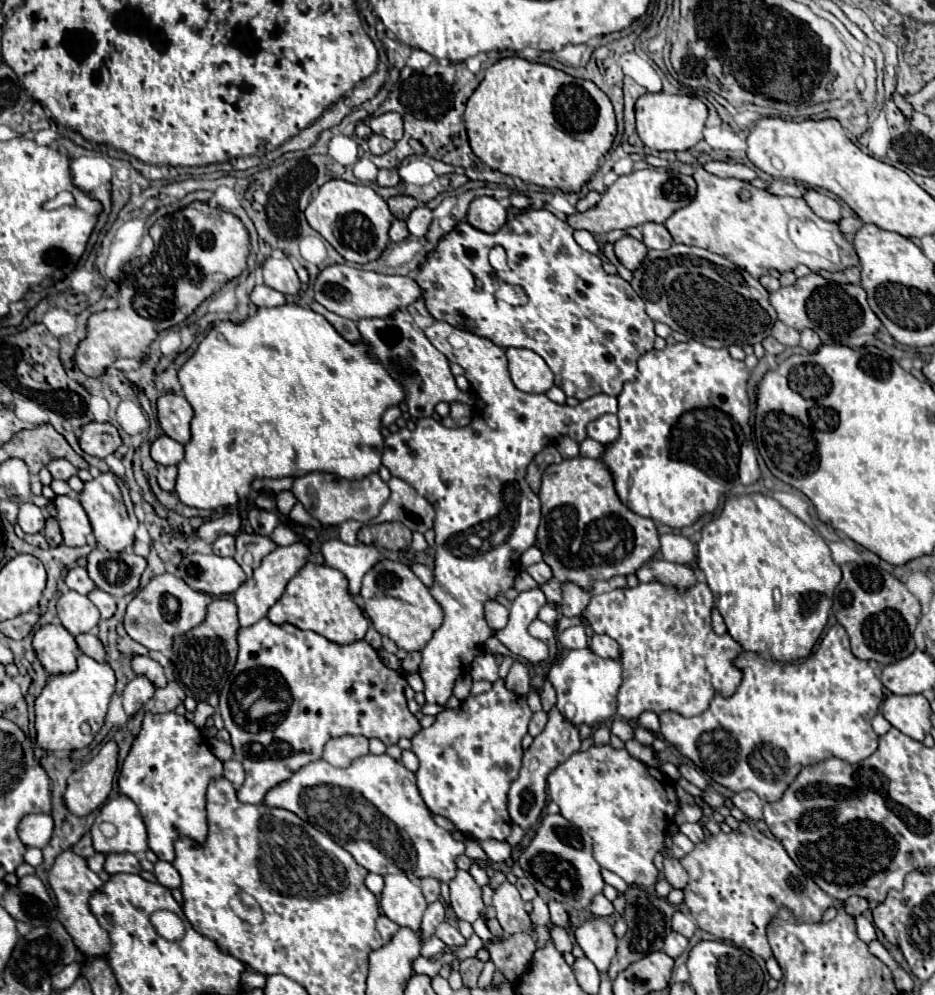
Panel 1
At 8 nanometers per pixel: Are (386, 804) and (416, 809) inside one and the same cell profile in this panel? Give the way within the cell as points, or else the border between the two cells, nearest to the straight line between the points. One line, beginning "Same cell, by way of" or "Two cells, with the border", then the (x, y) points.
Same cell, by way of (398, 811)

